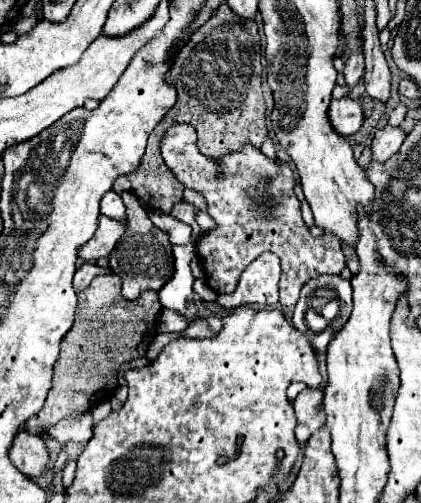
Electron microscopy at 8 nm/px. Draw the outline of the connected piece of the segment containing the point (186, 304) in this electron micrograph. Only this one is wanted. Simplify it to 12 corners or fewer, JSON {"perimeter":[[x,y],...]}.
{"perimeter":[[193,243],[175,245],[175,275],[159,291],[163,309],[197,319]]}

